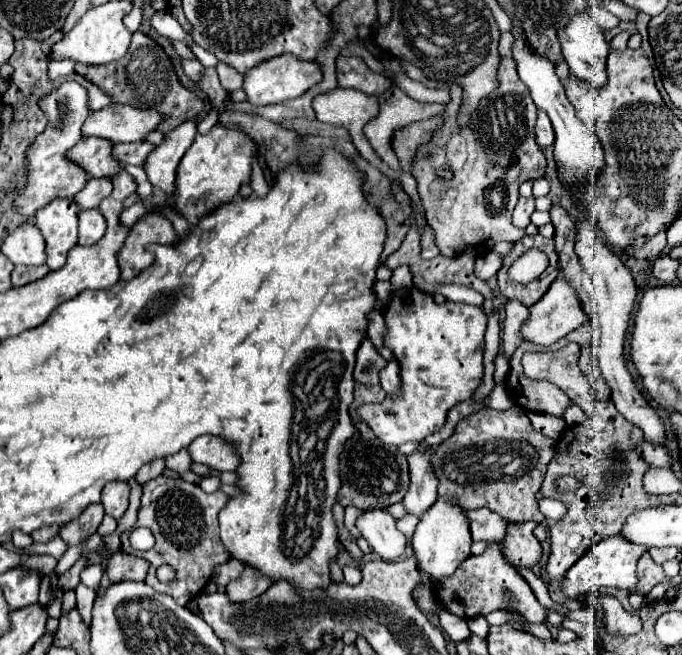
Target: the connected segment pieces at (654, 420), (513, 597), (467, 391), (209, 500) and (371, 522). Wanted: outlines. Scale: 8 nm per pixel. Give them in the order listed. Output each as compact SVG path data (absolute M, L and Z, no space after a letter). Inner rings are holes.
M581 221L581 223L577 223L577 231L579 231L579 243L575 243L575 251L579 251L581 267L585 271L589 271L589 275L591 275L591 297L593 297L593 301L597 305L599 327L601 327L599 365L601 365L601 373L603 373L607 385L611 387L611 401L615 403L617 411L625 419L629 419L631 423L635 423L635 425L639 425L643 429L647 441L665 445L663 421L659 419L659 415L651 409L651 405L645 401L645 397L637 389L635 379L629 373L627 363L625 363L625 355L623 355L623 343L625 343L631 311L633 311L635 297L637 297L635 281L633 281L629 269L621 263L619 255L613 253L613 249L607 249L605 241L601 237L597 237L593 223Z
M499 545L489 547L481 555L467 557L459 565L455 575L451 575L451 579L447 579L447 583L443 583L443 587L439 587L439 601L445 605L445 609L449 609L451 613L455 613L461 619L471 619L477 615L485 615L485 613L503 609L503 607L507 607L507 603L511 603L511 607L517 607L517 611L521 611L521 615L529 623L543 623L545 615L547 615L547 609L539 605L539 601L535 599L527 581L509 563L505 563Z
M405 287L393 291L391 299L385 305L385 335L383 343L387 349L391 349L393 357L397 359L401 373L399 373L399 391L393 395L387 395L383 403L363 403L355 411L361 417L363 423L369 425L369 429L375 433L375 437L387 445L401 445L407 441L421 443L425 437L439 431L445 423L447 411L473 397L475 389L483 383L483 353L485 353L485 329L487 329L487 317L481 307L465 305L465 303L441 303L437 305L433 301L433 295L423 293L417 287Z
M165 475L151 479L149 483L143 485L137 525L149 527L153 531L155 547L145 553L135 553L129 545L129 537L127 537L129 533L125 531L125 533L121 533L121 551L147 559L151 563L151 567L149 567L145 581L155 591L171 595L177 605L187 605L213 579L215 567L223 565L231 559L229 551L225 549L225 545L219 537L219 525L217 525L217 515L227 505L227 501L229 501L229 497L223 491L205 493L199 485L187 483L183 479L169 479ZM161 563L169 563L177 571L175 581L161 583L155 577L155 569Z
M385 509L363 511L355 525L381 559L395 561L405 553L407 539L401 531L397 531L395 519Z

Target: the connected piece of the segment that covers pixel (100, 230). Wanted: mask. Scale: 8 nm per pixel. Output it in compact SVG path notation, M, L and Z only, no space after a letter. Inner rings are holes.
M99 209L79 211L79 245L97 243L107 229L107 221Z

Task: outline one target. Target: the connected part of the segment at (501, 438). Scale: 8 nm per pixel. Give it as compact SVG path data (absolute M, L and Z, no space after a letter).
M513 407L509 411L495 411L495 409L481 409L467 419L459 421L453 435L445 439L437 449L427 449L431 453L431 469L439 481L437 495L441 499L451 499L455 505L463 509L475 507L489 507L491 511L499 513L505 521L537 521L541 523L545 517L537 509L537 491L543 483L543 475L547 471L547 463L555 453L555 443L537 433L523 413L521 407Z

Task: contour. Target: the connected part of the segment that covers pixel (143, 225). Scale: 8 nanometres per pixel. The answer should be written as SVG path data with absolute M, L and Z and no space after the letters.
M149 213L131 227L123 249L119 251L121 279L129 281L137 277L143 269L153 265L155 257L149 245L177 245L179 235L175 233L171 221L163 215Z

